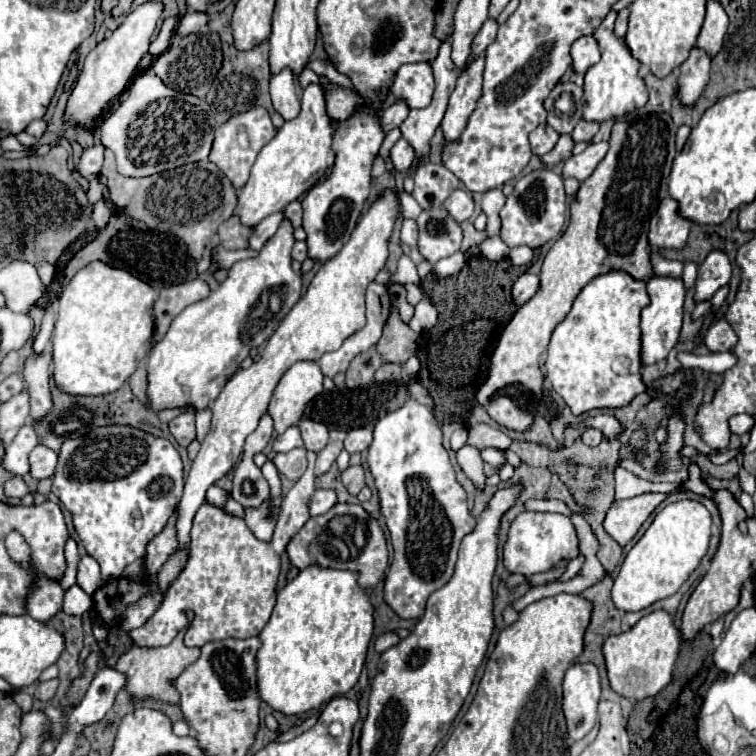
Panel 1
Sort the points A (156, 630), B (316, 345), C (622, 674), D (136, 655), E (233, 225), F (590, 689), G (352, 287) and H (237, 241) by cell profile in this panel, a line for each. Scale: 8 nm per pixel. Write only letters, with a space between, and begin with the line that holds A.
A
B G
C
D
E H
F

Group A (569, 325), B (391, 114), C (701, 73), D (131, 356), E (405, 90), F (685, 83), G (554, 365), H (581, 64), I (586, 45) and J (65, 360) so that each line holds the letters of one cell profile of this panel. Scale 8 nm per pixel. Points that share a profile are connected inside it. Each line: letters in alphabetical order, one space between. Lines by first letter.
A G
B
C F
D J
E
H I

